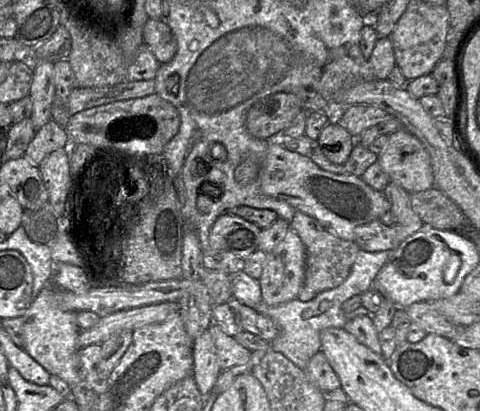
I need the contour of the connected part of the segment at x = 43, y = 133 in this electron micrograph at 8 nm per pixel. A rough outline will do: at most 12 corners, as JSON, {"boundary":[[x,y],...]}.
{"boundary":[[50,120],[36,132],[23,157],[39,166],[68,146],[65,129]]}

